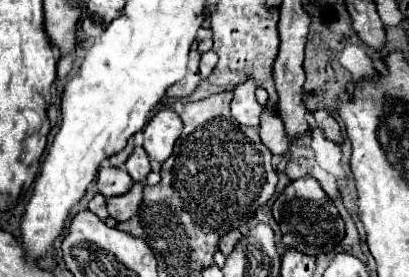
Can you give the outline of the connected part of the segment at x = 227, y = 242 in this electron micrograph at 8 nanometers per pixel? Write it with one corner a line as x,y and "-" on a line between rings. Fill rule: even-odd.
229,231
227,235
221,237
221,241
219,241
219,251
221,251
225,257
231,255
231,253
233,253
233,247
237,245
237,239
241,239
241,231

